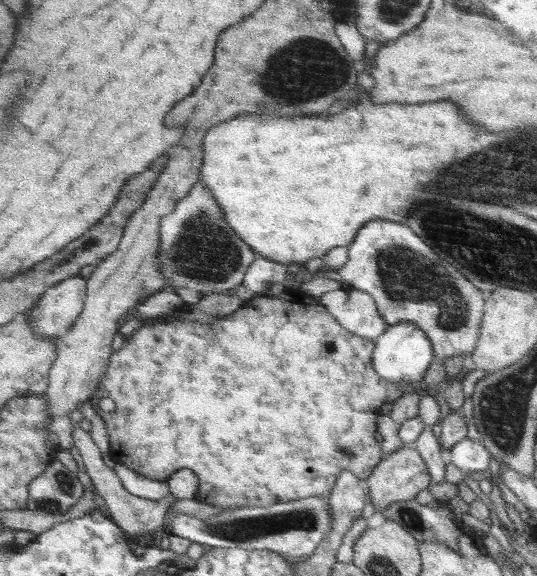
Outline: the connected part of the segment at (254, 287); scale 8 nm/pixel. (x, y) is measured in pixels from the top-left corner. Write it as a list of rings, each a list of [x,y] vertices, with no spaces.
[[[257,255],[244,275],[243,284],[254,292],[267,291],[270,285],[276,281],[285,283],[286,276],[287,265]]]

